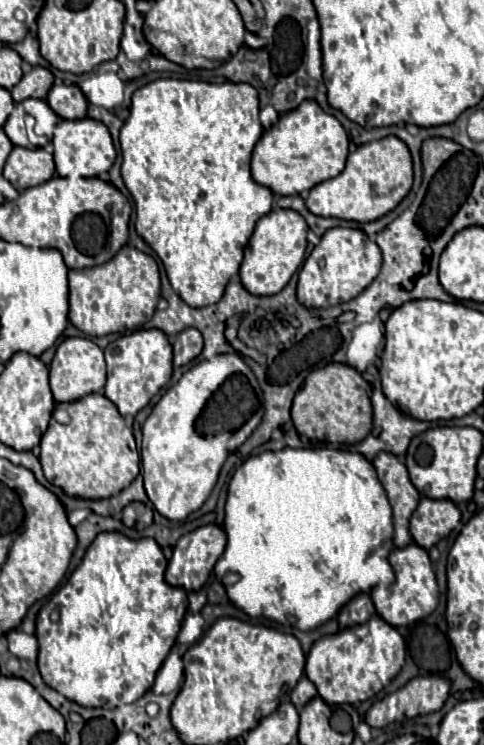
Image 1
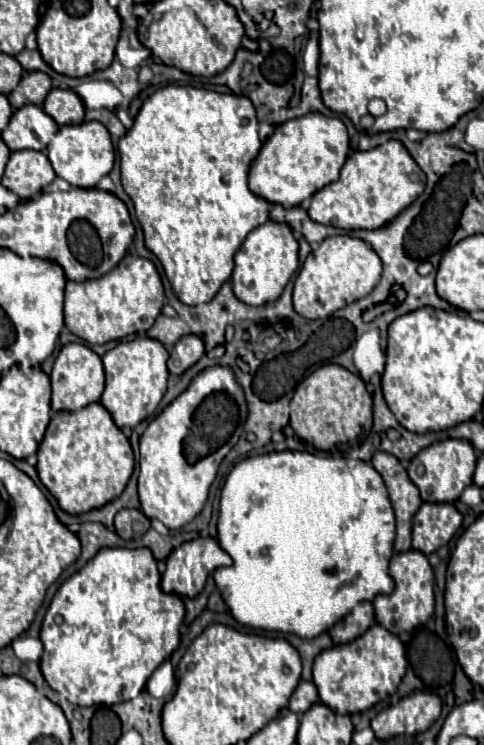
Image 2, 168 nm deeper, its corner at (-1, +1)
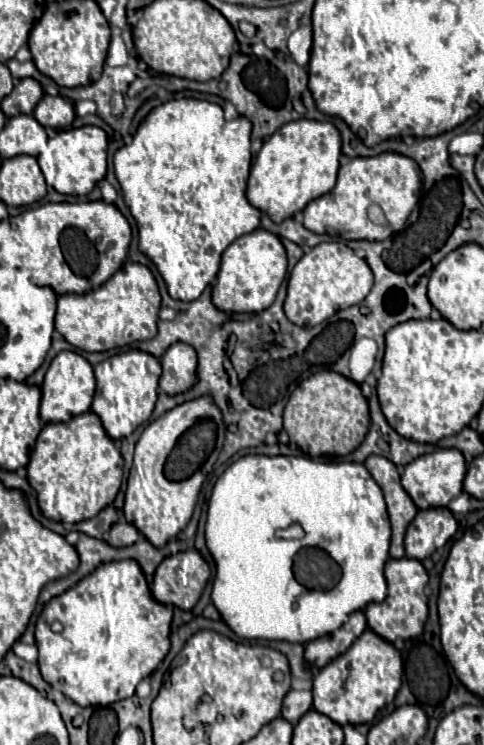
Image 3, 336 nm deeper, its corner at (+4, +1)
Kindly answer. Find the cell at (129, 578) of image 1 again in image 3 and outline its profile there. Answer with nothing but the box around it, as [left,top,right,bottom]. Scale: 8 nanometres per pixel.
[36,560,172,706]

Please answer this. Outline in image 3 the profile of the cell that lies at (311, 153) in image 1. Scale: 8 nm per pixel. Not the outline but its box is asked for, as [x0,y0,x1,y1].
[248,118,340,224]

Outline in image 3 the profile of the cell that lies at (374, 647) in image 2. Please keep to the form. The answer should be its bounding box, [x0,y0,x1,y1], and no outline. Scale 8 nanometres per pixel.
[314,628,402,724]

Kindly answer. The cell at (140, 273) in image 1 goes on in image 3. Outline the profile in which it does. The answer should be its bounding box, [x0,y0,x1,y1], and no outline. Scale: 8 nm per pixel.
[56,262,160,352]

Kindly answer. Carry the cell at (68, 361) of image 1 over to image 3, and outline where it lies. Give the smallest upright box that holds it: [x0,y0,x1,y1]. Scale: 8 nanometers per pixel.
[40,352,96,424]

